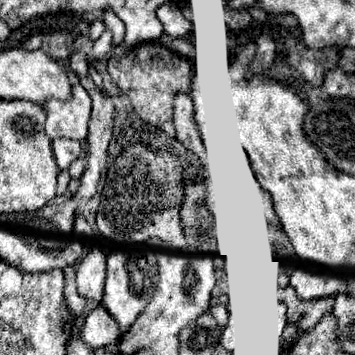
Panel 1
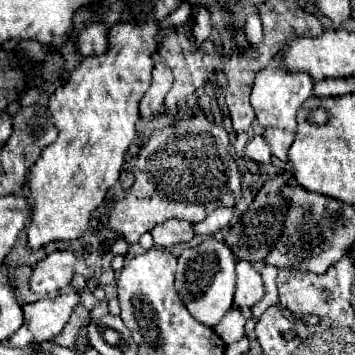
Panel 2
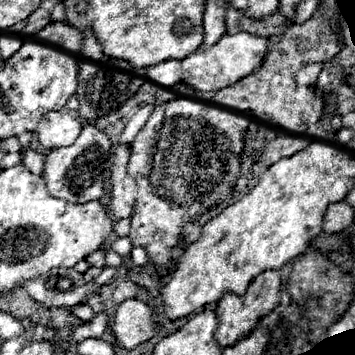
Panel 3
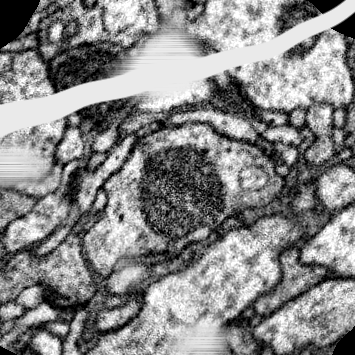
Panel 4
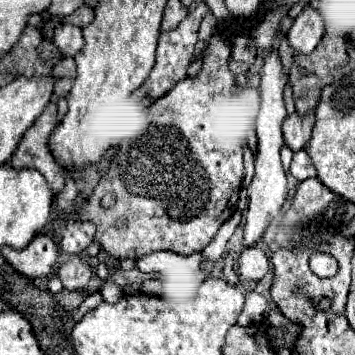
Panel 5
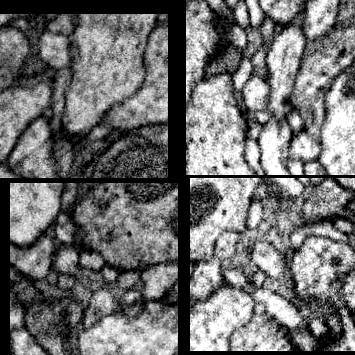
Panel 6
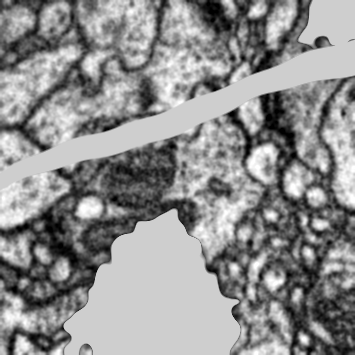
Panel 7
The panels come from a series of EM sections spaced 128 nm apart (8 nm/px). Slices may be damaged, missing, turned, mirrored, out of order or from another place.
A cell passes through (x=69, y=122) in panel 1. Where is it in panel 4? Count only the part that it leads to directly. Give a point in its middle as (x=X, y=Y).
(x=47, y=213)

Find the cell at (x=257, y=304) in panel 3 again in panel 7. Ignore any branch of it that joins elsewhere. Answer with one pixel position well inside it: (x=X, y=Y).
(x=192, y=52)

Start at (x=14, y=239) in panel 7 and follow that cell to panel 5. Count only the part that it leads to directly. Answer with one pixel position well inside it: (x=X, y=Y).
(x=38, y=260)

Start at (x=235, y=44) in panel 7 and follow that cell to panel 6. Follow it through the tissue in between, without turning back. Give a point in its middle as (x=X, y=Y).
(x=245, y=70)

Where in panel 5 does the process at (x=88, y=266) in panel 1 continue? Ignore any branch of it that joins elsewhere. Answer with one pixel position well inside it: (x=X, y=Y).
(x=253, y=264)

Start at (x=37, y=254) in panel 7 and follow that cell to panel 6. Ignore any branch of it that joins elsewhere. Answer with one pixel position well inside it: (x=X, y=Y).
(x=66, y=259)

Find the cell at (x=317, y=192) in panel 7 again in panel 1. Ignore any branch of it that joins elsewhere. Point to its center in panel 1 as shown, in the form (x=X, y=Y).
(x=64, y=151)

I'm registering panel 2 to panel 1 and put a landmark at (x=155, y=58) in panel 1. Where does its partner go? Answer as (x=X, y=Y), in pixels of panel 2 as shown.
(x=184, y=46)

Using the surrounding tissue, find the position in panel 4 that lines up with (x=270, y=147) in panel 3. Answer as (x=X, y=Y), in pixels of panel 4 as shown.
(x=144, y=270)

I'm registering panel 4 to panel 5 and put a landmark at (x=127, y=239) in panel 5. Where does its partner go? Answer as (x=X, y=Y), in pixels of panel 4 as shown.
(x=256, y=159)

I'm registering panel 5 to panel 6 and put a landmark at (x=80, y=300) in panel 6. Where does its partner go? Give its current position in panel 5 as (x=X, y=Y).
(x=71, y=295)

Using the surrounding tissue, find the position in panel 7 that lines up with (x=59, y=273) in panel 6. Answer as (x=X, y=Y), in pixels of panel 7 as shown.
(x=52, y=273)

